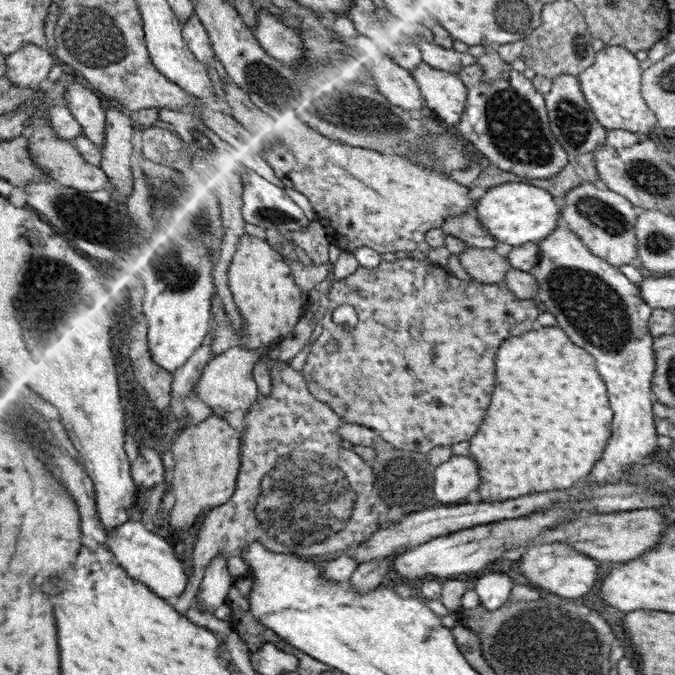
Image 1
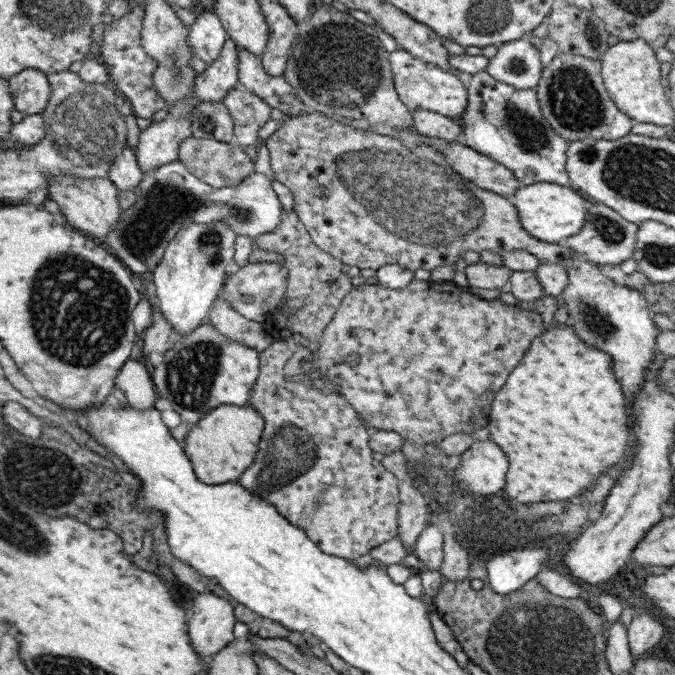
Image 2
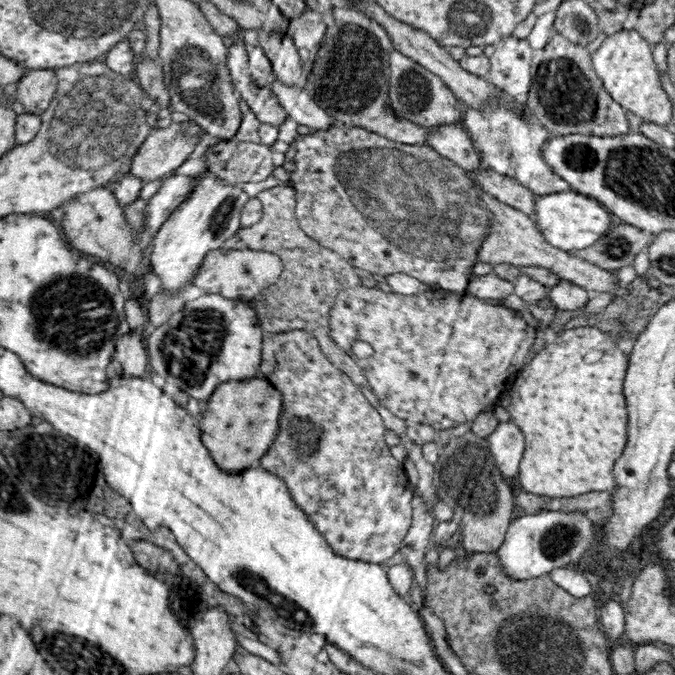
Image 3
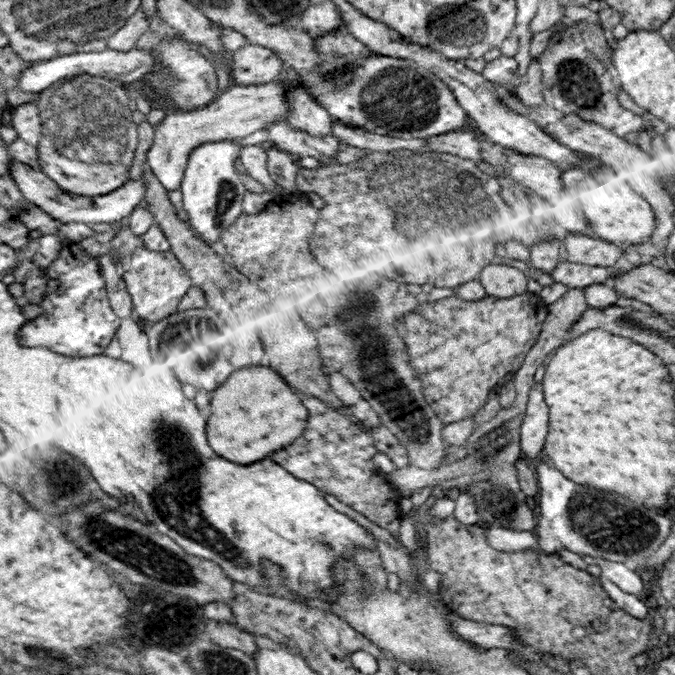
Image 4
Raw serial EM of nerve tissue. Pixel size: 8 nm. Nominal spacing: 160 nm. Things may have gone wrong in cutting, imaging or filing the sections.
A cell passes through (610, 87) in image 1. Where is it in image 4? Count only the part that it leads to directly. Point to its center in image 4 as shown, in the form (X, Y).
(648, 70)

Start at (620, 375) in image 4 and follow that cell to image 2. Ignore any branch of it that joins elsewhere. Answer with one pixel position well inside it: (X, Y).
(561, 420)

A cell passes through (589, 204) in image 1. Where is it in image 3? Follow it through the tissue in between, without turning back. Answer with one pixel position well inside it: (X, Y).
(617, 250)

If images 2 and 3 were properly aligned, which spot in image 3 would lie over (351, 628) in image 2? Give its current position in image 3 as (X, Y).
(349, 635)

